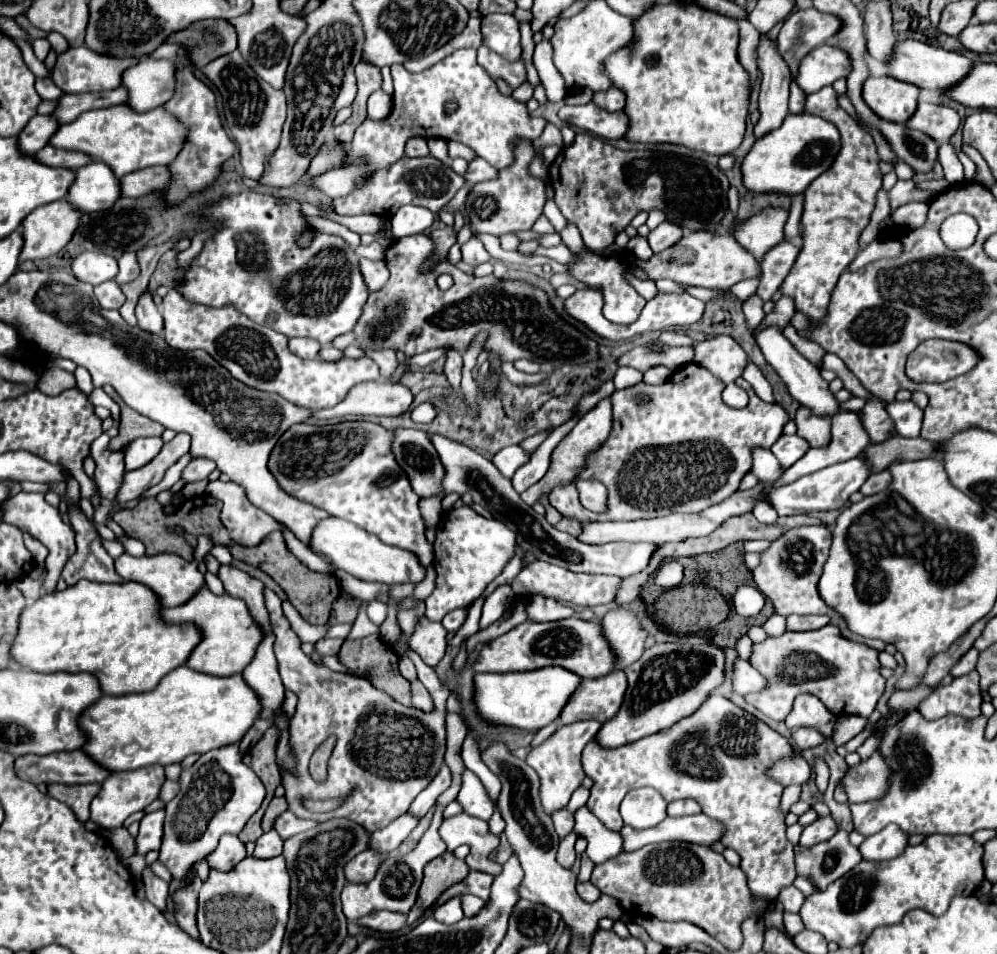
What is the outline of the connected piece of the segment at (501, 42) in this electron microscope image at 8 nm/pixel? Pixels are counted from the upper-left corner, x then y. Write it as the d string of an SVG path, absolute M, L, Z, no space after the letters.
M491 13L481 19L483 45L491 51L503 55L509 61L519 59L521 55L521 37L519 21L509 13Z

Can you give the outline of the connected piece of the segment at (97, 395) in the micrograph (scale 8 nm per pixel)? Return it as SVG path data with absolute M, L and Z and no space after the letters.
M95 389L95 391L89 395L89 399L91 399L93 405L103 405L103 407L107 407L107 409L111 411L115 423L119 423L119 405L117 405L103 389Z

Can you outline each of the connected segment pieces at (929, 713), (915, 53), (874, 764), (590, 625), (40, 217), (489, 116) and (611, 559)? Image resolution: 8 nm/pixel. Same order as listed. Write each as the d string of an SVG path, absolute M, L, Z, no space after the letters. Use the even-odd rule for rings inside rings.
M971 671L953 679L951 685L937 687L925 701L921 701L919 713L929 721L941 719L945 715L961 715L965 719L981 715L979 673Z
M907 39L907 41L899 41L895 47L895 55L889 63L889 75L895 79L901 79L905 83L911 83L919 89L931 89L937 93L947 91L949 87L955 87L959 83L959 79L965 79L965 73L969 73L973 69L973 61L967 59L961 53L953 53L953 51L945 51L941 47L933 47L915 39Z
M873 753L867 761L851 767L843 777L843 785L851 803L883 799L889 789L889 767L881 753Z
M579 617L553 621L553 623L531 623L525 621L511 629L509 633L493 639L487 647L483 647L475 671L491 671L491 673L507 673L507 671L531 671L547 665L559 665L569 671L575 671L579 677L603 677L615 671L617 655L609 647L609 641L601 633L601 623L583 621Z
M67 199L53 201L29 213L23 221L25 245L21 251L21 261L57 255L75 235L81 215L83 213L69 205Z
M459 49L423 73L409 73L403 65L391 65L391 77L395 83L395 95L389 117L381 121L365 119L357 127L343 161L325 175L311 179L311 189L327 195L329 199L349 195L353 187L361 187L361 183L369 179L369 173L373 175L373 171L391 167L401 159L405 155L405 141L411 137L461 141L495 169L505 169L513 163L515 143L521 139L535 141L547 125L547 119L531 117L523 103L499 93L495 81L477 63L475 49ZM451 99L459 103L459 109L447 117L443 113L443 105Z
M433 435L431 441L441 457L441 463L445 465L445 479L443 479L445 493L469 493L477 505L491 511L495 519L503 521L517 535L517 545L523 551L531 551L541 561L549 561L553 565L565 567L575 573L603 573L603 575L629 577L643 571L649 565L649 559L653 557L653 553L657 551L657 545L653 543L627 543L627 541L615 541L615 543L603 543L603 545L579 543L575 537L551 527L543 515L527 507L521 501L519 493L511 487L511 481L503 477L497 471L497 467L491 461L487 461L483 455L443 435Z

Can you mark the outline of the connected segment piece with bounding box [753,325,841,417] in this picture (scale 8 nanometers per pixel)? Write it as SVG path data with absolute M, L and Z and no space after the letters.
M777 325L771 327L759 327L759 331L753 331L753 337L761 349L761 353L765 355L767 363L777 371L777 375L781 377L781 381L787 385L789 393L801 403L807 405L815 415L829 415L833 417L835 413L839 413L839 401L833 397L833 393L829 391L829 383L819 375L819 367L815 367L811 361L807 361L793 345L791 341L781 333L781 329Z

